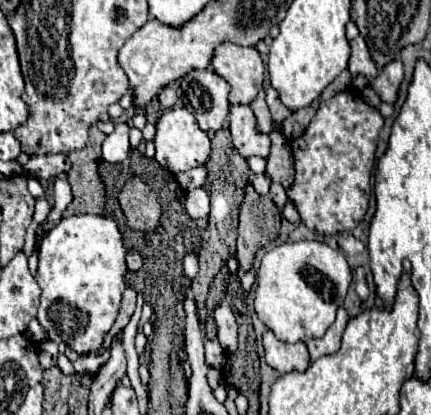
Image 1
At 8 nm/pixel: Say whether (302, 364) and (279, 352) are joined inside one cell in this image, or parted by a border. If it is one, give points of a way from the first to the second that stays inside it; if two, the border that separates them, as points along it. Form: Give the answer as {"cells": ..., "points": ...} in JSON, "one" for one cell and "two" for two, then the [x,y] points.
{"cells":"one","points":[[290,357]]}

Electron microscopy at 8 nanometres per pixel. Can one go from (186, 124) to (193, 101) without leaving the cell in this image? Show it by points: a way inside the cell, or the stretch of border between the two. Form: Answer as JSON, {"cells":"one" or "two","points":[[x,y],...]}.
{"cells":"two","points":[[180,104],[196,117],[200,129],[209,134]]}

